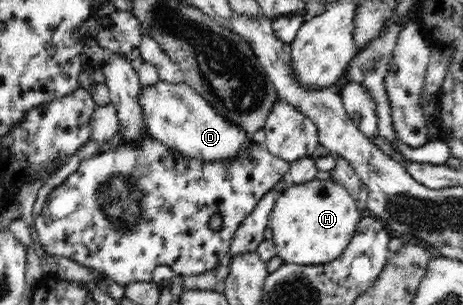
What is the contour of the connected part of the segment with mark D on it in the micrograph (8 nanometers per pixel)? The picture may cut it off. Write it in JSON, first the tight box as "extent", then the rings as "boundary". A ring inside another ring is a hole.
{"extent":[139,79,253,160],"boundary":[[[159,79],[156,84],[142,88],[139,99],[144,127],[153,139],[177,150],[184,156],[200,160],[230,160],[246,154],[253,140],[239,125],[232,123],[216,110],[188,84],[173,84]]]}

